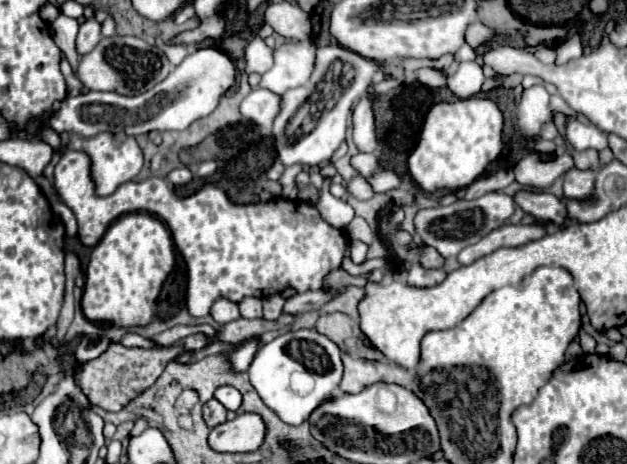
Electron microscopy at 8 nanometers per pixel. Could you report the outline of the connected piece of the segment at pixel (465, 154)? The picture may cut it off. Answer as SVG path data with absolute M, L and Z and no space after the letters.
M477 96L451 104L441 102L425 118L417 148L409 156L409 170L425 192L467 188L501 156L503 148L503 114L495 102Z

